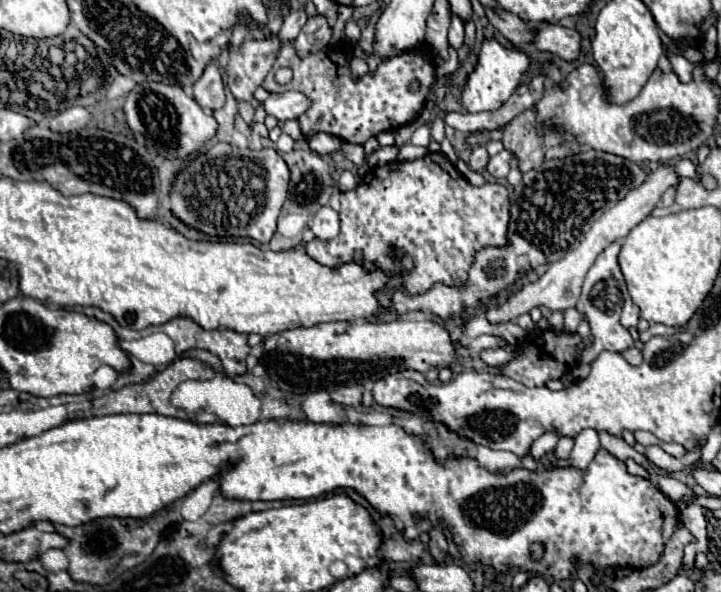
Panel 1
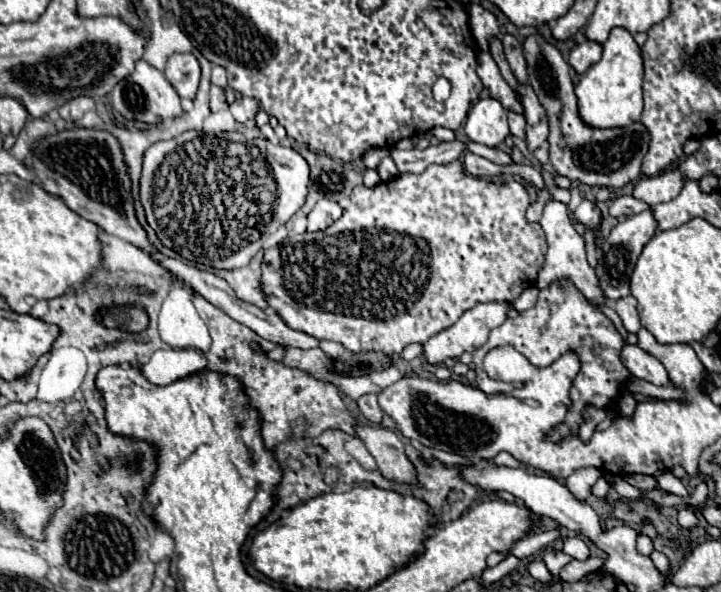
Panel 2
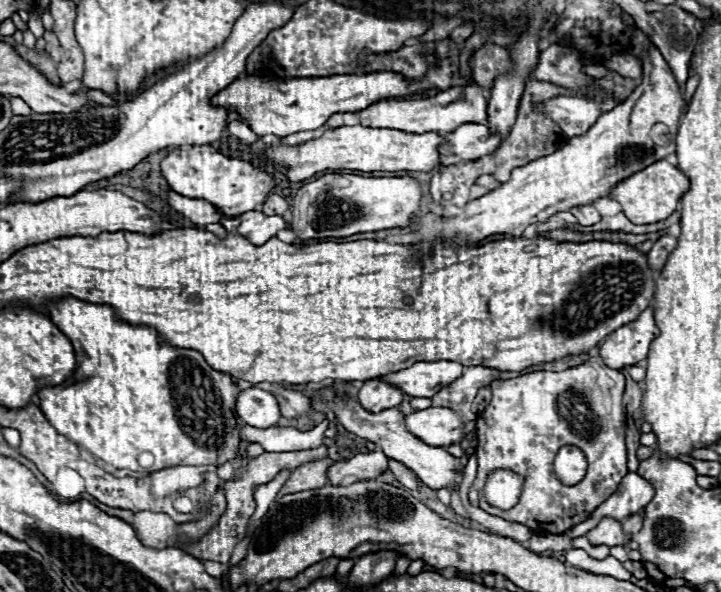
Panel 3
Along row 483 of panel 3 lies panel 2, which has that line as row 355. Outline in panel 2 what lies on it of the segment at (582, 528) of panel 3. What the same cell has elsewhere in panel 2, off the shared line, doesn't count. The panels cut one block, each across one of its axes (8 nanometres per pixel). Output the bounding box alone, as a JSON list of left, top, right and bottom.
[622,344,670,386]

